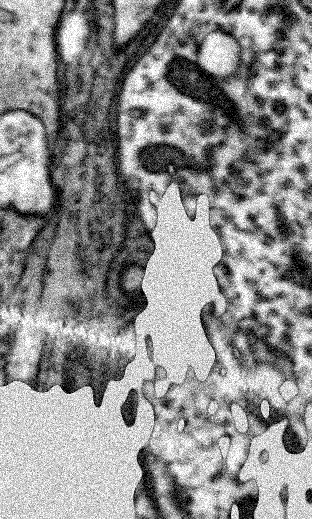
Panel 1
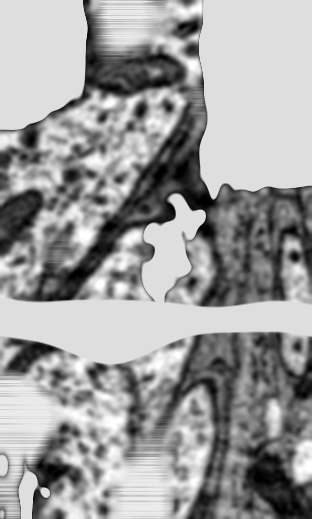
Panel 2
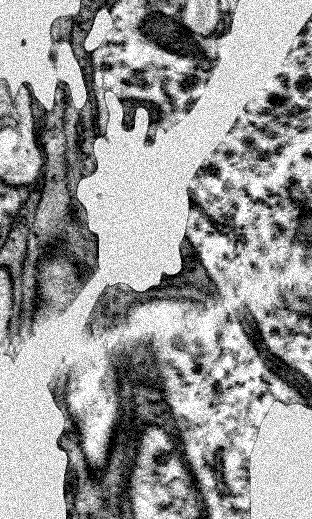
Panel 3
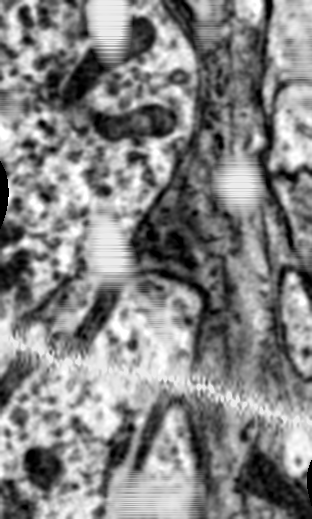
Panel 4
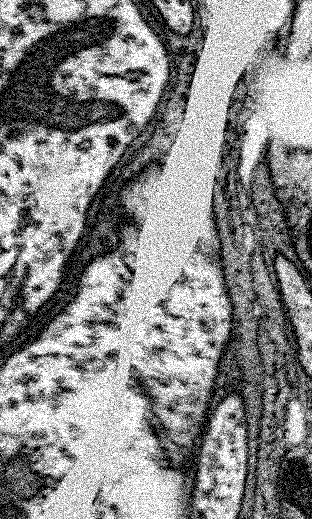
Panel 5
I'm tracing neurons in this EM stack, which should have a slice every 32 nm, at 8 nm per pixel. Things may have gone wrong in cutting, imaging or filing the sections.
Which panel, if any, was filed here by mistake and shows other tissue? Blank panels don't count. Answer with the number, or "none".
none

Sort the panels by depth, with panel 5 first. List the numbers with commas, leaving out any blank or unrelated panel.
5, 2, 4, 1, 3

